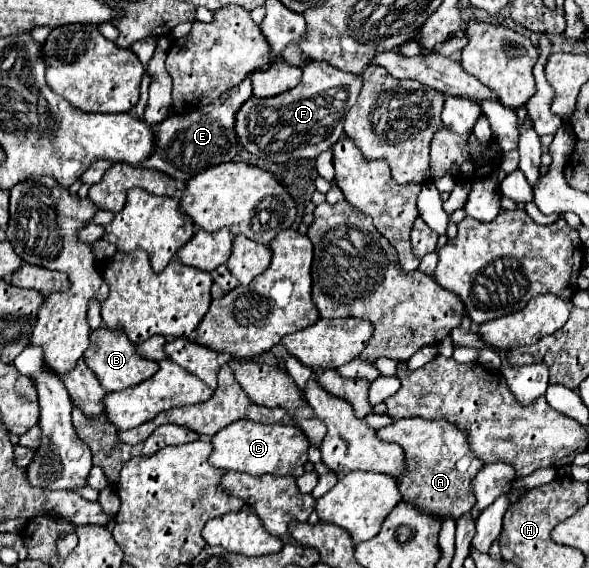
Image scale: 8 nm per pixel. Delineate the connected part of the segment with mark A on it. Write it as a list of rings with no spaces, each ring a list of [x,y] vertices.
[[[397,419],[393,425],[377,431],[379,439],[397,443],[405,453],[405,473],[399,481],[399,491],[407,503],[425,509],[439,519],[457,519],[475,507],[475,497],[471,489],[473,477],[479,473],[483,463],[469,449],[469,439],[457,425],[439,419]]]

